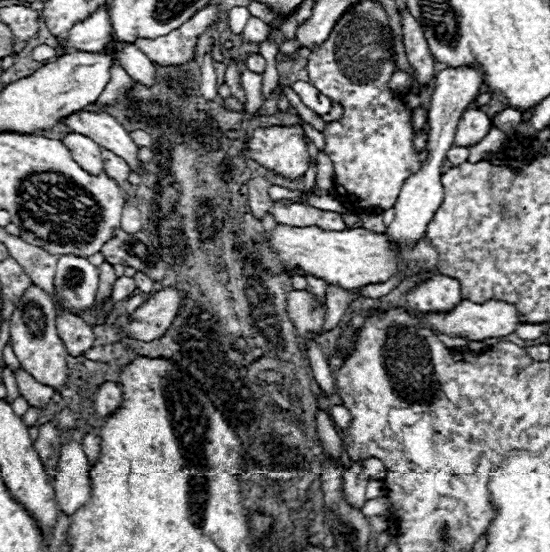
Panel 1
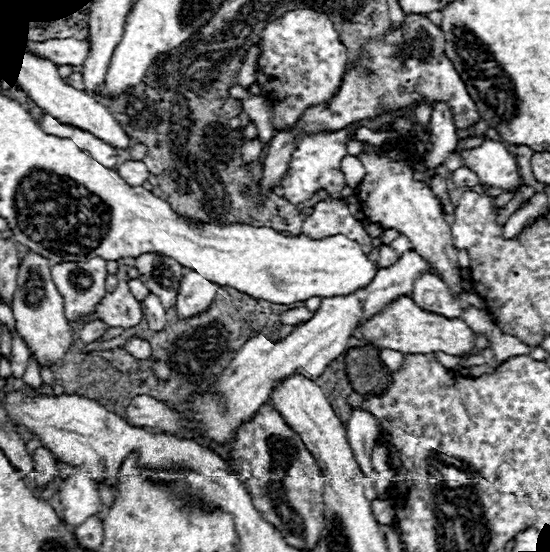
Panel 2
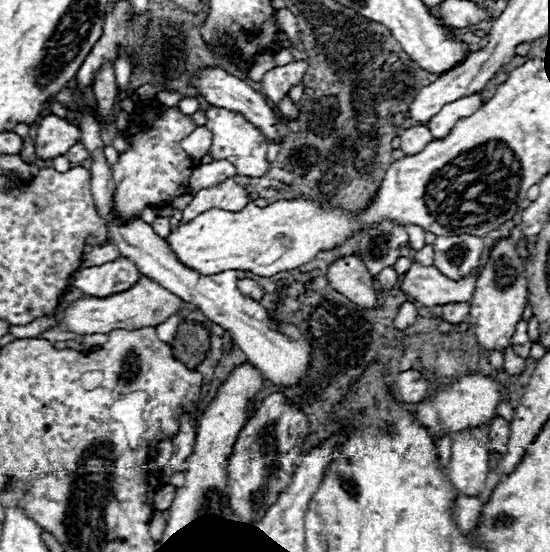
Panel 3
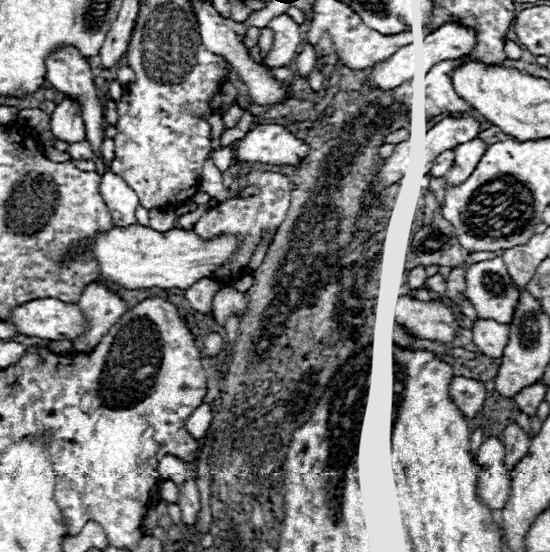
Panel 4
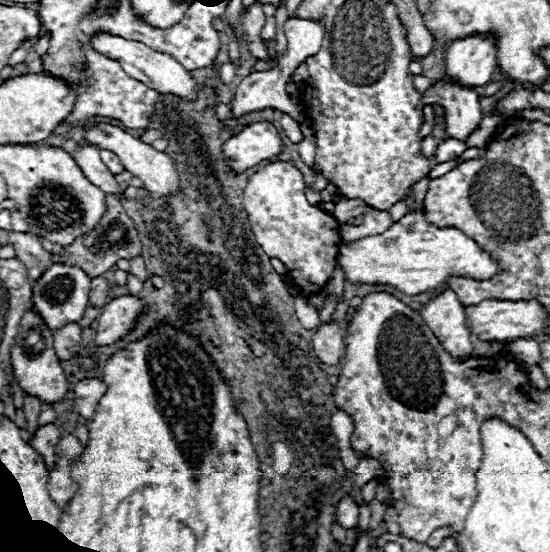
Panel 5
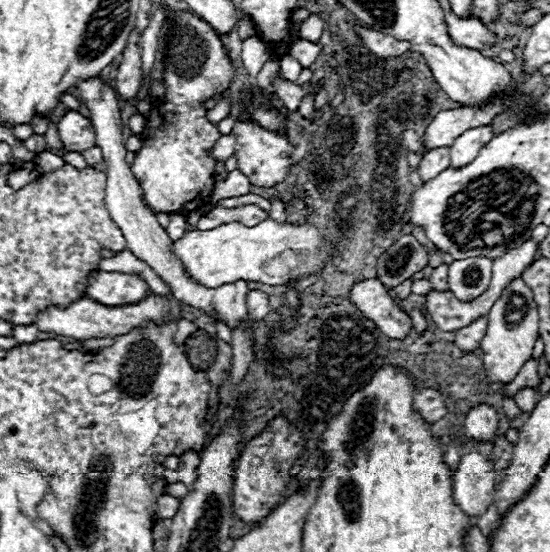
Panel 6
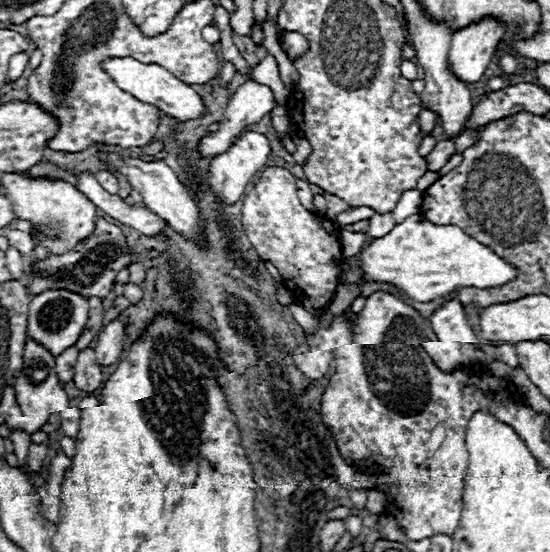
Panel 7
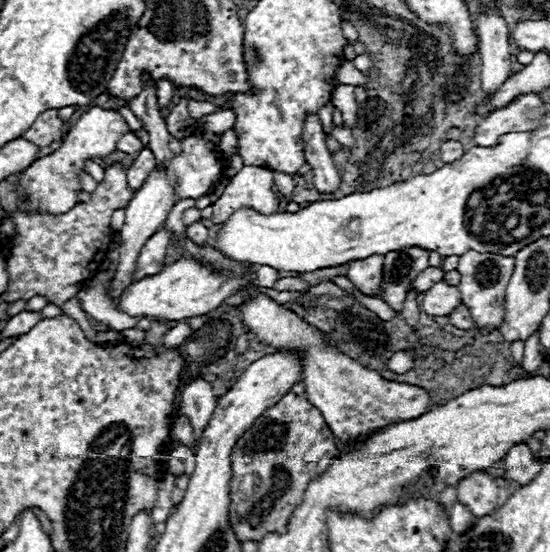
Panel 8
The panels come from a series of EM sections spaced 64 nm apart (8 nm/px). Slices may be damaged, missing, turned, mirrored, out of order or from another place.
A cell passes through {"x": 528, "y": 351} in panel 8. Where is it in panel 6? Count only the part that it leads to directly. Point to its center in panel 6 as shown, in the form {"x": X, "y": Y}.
{"x": 526, "y": 399}

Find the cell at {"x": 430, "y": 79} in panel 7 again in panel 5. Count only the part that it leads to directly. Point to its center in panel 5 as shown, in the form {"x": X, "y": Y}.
{"x": 463, "y": 114}

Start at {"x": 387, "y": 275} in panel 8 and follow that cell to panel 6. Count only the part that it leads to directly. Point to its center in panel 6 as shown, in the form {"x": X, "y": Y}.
{"x": 397, "y": 265}

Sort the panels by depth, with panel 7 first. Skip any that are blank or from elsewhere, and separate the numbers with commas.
7, 5, 4, 1, 6, 3, 2, 8

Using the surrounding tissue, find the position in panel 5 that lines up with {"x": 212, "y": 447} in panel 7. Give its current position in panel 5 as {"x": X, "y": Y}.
{"x": 222, "y": 432}

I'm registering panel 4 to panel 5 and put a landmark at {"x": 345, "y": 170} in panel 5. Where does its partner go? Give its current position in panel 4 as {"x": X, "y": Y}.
{"x": 186, "y": 170}

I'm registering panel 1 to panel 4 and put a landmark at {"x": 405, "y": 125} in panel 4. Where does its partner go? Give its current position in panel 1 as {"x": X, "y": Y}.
{"x": 138, "y": 125}

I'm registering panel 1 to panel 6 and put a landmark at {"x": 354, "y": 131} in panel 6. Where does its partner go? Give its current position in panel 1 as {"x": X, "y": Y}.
{"x": 195, "y": 131}

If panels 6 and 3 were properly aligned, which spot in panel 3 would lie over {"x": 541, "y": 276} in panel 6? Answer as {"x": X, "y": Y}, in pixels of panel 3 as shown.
{"x": 528, "y": 248}

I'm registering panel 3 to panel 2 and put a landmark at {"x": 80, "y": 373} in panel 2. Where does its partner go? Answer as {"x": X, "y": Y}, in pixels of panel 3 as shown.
{"x": 460, "y": 348}

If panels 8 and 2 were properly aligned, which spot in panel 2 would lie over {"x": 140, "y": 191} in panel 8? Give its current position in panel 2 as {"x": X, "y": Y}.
{"x": 446, "y": 226}

